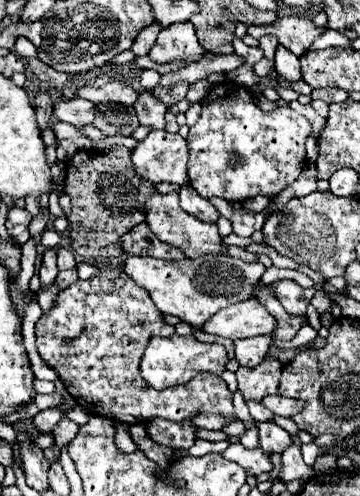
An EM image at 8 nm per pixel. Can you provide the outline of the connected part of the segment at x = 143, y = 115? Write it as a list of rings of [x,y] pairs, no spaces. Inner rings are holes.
[[[144,90],[140,92],[136,104],[136,114],[138,114],[138,120],[140,124],[144,126],[152,126],[152,128],[164,128],[164,112],[168,110],[166,104],[162,104],[160,98],[156,98],[150,90]]]

